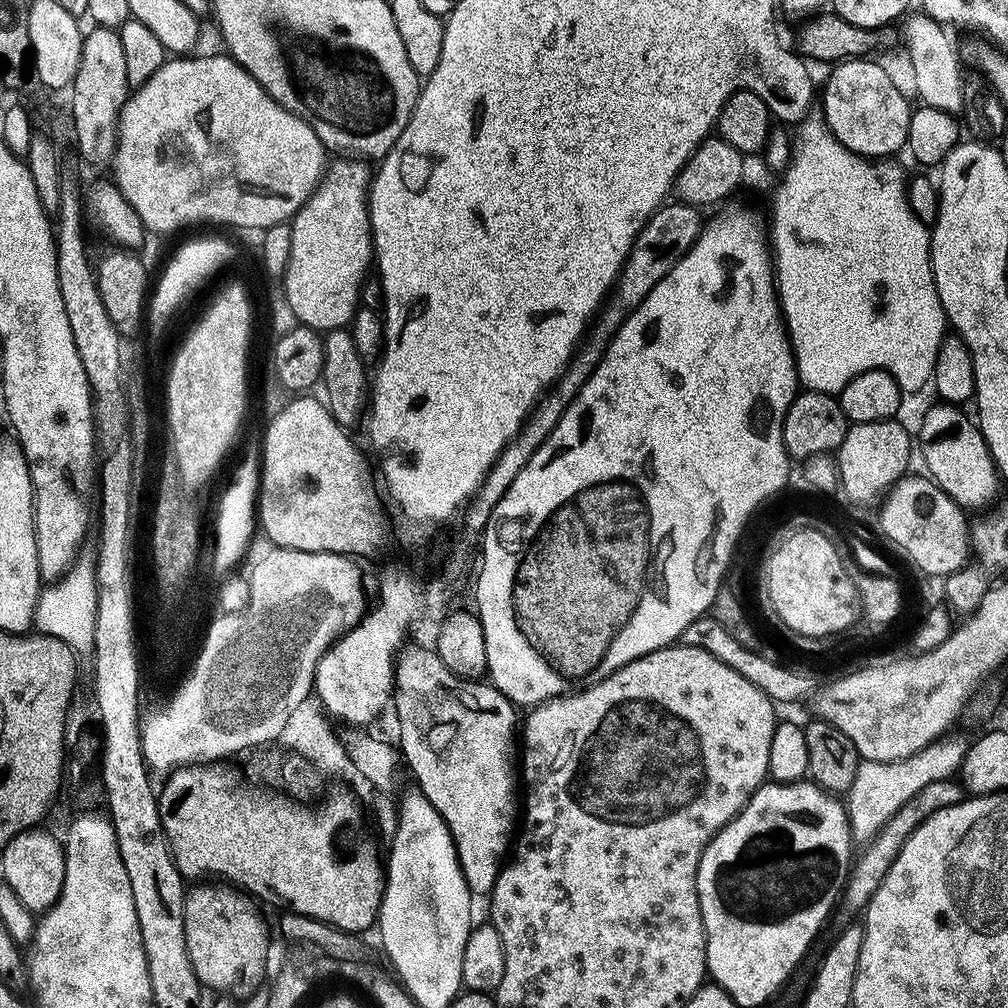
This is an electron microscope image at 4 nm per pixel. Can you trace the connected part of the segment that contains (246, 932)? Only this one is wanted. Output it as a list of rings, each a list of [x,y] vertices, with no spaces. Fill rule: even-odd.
[[[200,882],[187,893],[185,906],[185,938],[189,960],[194,974],[205,989],[213,988],[216,994],[229,997],[248,996],[264,980],[268,968],[268,928],[260,917],[257,901],[253,897],[224,882]]]

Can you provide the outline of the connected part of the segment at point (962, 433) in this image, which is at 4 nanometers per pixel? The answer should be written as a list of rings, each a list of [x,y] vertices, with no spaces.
[[[936,402],[933,408],[926,409],[920,420],[918,456],[928,467],[927,475],[943,492],[950,494],[955,504],[965,510],[984,510],[997,499],[998,473],[988,452],[988,443],[973,417],[969,413],[968,417],[964,411],[963,407],[943,402]]]

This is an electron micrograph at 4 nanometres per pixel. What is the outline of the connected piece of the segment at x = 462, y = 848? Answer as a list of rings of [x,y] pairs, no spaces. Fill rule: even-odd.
[[[411,644],[397,655],[393,689],[396,724],[400,727],[398,747],[403,763],[407,771],[408,768],[412,771],[418,791],[438,814],[442,814],[456,843],[456,853],[473,897],[487,897],[498,882],[498,874],[509,855],[514,840],[512,827],[518,824],[515,796],[518,764],[512,761],[512,751],[518,748],[517,705],[507,700],[491,682],[458,677],[443,664],[437,651]]]

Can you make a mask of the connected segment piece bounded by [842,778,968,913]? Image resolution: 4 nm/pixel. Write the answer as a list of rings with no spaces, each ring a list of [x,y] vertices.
[[[954,778],[942,781],[930,782],[928,786],[924,786],[922,790],[918,790],[916,794],[877,833],[875,837],[868,843],[863,845],[864,853],[855,861],[854,867],[850,872],[850,879],[847,881],[846,887],[842,893],[842,904],[845,904],[850,911],[859,913],[868,907],[870,898],[874,894],[874,890],[878,890],[878,886],[882,882],[882,878],[886,878],[886,870],[890,870],[890,866],[894,862],[894,858],[898,858],[898,854],[902,850],[902,846],[906,842],[906,838],[910,838],[910,834],[914,834],[914,830],[926,818],[930,818],[930,814],[934,814],[946,806],[960,804],[961,801],[967,799],[967,792],[963,785]]]

